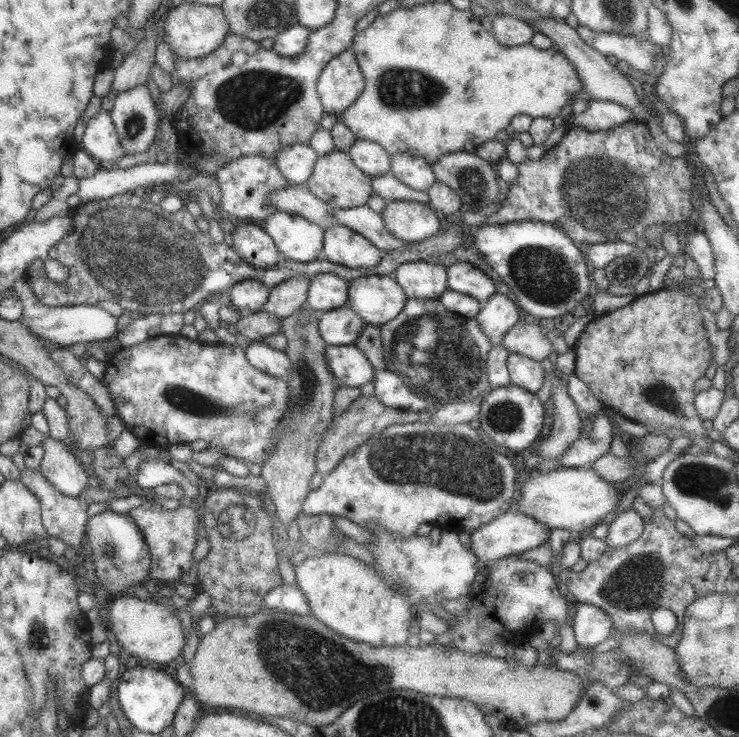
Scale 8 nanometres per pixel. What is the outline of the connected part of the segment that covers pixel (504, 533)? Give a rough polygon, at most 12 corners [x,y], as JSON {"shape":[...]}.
{"shape":[[510,509],[471,531],[482,564],[549,540],[549,527]]}

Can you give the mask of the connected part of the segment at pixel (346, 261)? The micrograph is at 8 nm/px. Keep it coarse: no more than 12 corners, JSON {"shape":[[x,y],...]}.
{"shape":[[339,224],[324,229],[325,260],[347,268],[377,266],[384,255]]}

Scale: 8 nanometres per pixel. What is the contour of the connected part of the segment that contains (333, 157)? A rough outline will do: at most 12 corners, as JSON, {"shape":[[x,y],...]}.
{"shape":[[337,149],[318,157],[305,186],[337,210],[363,206],[371,178]]}

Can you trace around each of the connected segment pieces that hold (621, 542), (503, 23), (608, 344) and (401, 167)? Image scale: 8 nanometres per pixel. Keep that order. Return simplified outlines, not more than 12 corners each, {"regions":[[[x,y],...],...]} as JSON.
{"regions":[[[631,508],[609,524],[605,545],[627,546],[643,531],[641,517]],[[495,15],[500,46],[529,43],[536,29],[513,15]],[[647,292],[594,315],[574,375],[617,415],[704,436],[700,299]],[[409,153],[390,155],[389,171],[426,192],[436,182],[431,164]]]}

